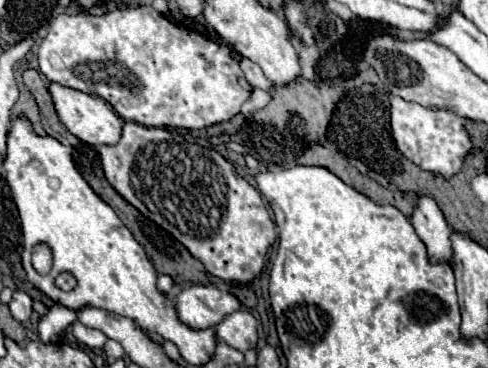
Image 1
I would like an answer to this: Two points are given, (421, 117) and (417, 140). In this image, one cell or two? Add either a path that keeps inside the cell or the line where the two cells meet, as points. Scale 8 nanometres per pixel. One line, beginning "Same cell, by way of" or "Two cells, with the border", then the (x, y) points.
Same cell, by way of (427, 127)

